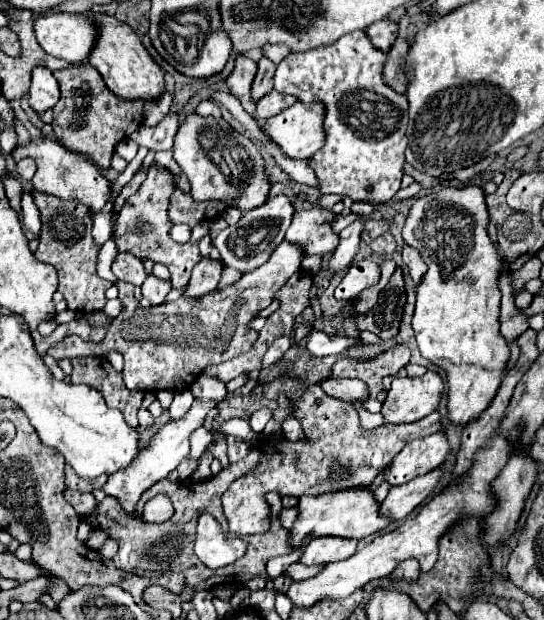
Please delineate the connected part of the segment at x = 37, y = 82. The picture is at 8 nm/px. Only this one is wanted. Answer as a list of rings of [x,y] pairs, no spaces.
[[[45,67],[33,69],[31,89],[29,89],[29,105],[33,111],[43,113],[47,109],[53,109],[53,105],[59,101],[59,83],[53,77],[53,73]]]

